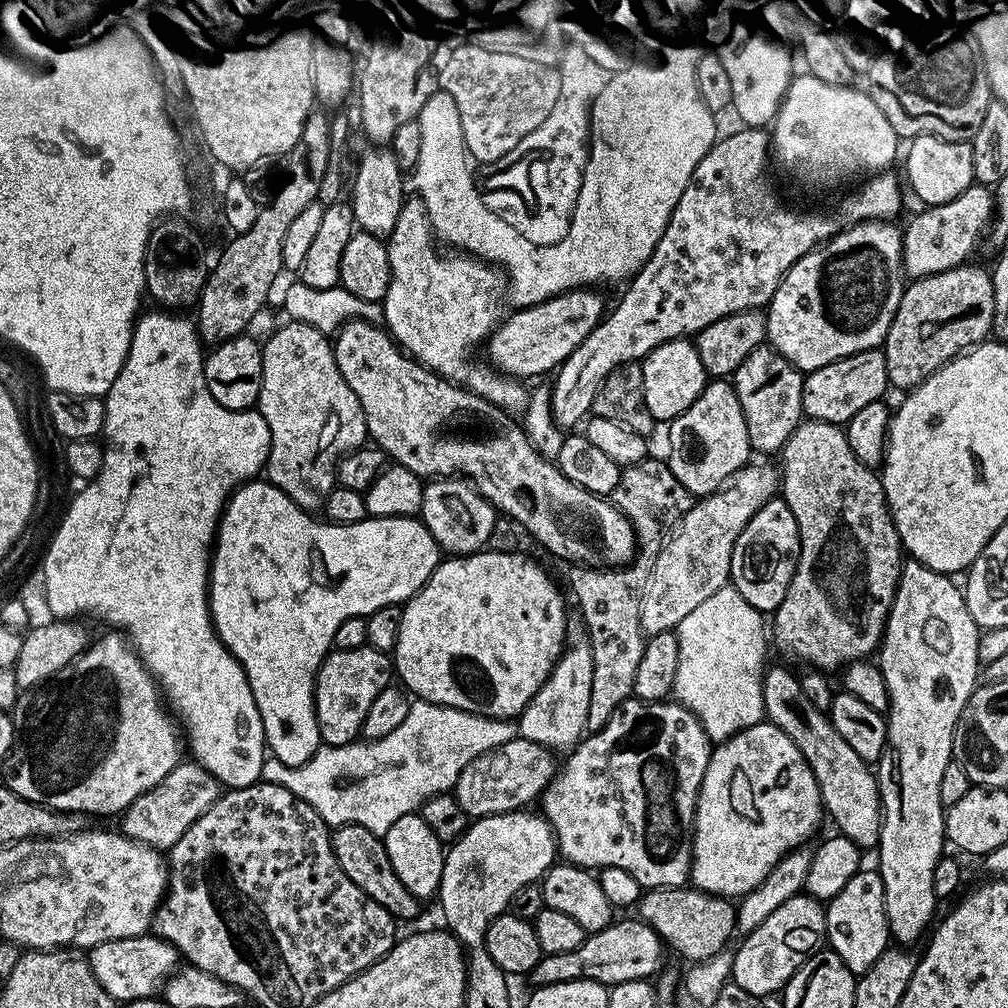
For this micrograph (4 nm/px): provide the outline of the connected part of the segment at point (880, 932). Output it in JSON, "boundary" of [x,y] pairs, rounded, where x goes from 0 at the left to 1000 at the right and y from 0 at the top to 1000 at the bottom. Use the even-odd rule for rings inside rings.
{"boundary":[[[854,863],[835,879],[835,883],[828,891],[820,894],[819,919],[821,927],[820,936],[824,943],[839,954],[839,958],[850,966],[863,962],[863,958],[882,939],[881,916],[879,915],[879,903],[877,902],[877,884],[875,883],[875,871],[872,864]]]}

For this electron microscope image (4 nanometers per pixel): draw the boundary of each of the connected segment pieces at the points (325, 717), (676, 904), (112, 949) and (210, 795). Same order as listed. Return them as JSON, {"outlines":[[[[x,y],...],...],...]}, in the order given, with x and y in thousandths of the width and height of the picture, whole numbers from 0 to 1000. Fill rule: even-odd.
{"outlines":[[[[364,641],[351,645],[333,643],[326,647],[313,670],[313,715],[318,735],[331,742],[350,737],[361,725],[363,707],[367,704],[371,692],[375,692],[375,688],[379,688],[379,685],[386,682],[388,675],[385,674],[390,674],[390,671],[391,659],[386,648],[376,647]]],[[[689,879],[644,881],[636,888],[634,912],[652,926],[662,939],[667,939],[682,954],[703,952],[719,943],[722,928],[728,925],[731,898],[720,889],[706,889]]],[[[153,927],[94,937],[86,945],[85,951],[91,960],[93,970],[97,970],[105,986],[109,986],[116,994],[154,989],[164,969],[174,965],[177,960],[175,941]]],[[[180,756],[162,778],[153,780],[145,788],[138,790],[120,809],[120,828],[145,837],[148,841],[169,843],[177,835],[177,831],[181,831],[181,827],[185,827],[190,816],[204,808],[204,804],[208,804],[210,797],[219,789],[218,775],[213,774],[201,760],[193,756]]]]}

